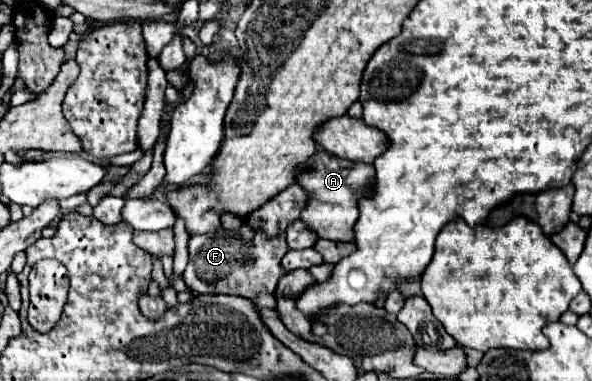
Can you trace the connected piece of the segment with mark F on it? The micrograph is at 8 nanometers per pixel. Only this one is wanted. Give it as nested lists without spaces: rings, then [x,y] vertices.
[[[244,222],[240,230],[232,232],[232,236],[190,236],[188,252],[190,262],[184,270],[184,282],[194,294],[236,294],[252,300],[258,306],[276,308],[276,282],[286,274],[280,266],[280,260],[288,252],[286,238],[282,234],[270,238],[260,230],[252,230],[248,222]]]

